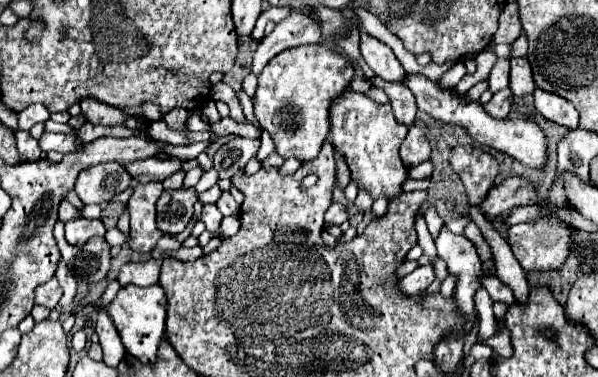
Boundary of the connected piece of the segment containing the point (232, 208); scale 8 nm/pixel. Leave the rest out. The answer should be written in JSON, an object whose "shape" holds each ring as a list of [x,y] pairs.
{"shape":[[[223,192],[217,200],[217,208],[221,210],[223,216],[233,216],[233,214],[239,214],[239,204],[233,200],[233,196],[229,192]]]}

